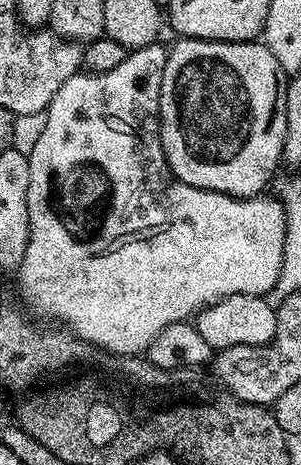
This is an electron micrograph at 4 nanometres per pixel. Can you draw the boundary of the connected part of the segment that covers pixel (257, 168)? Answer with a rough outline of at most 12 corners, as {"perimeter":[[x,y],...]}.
{"perimeter":[[179,39],[159,136],[176,181],[258,197],[285,74],[255,41]]}

